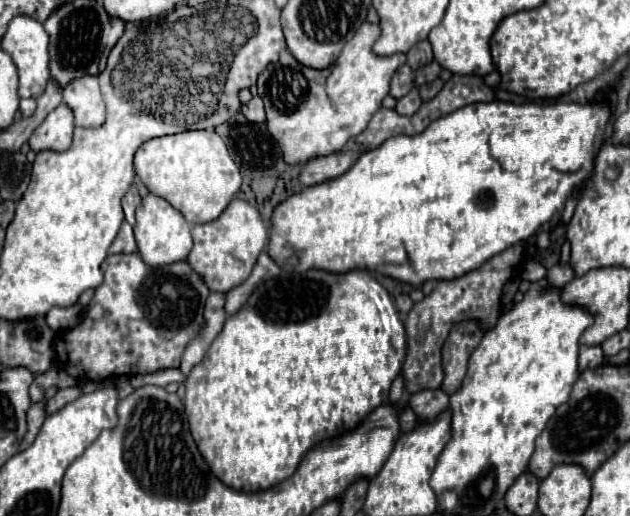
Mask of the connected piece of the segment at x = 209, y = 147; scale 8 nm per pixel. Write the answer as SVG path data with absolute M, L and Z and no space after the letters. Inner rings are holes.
M215 129L183 131L145 141L135 153L135 171L147 189L167 199L189 223L215 221L241 189L241 173Z

